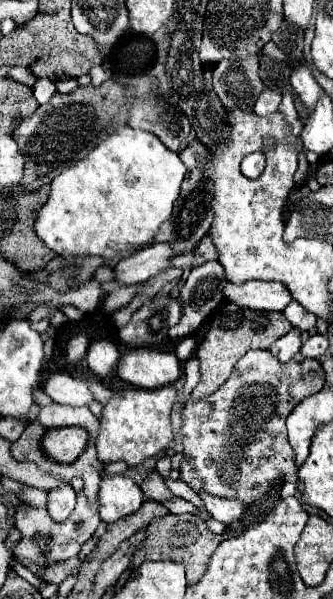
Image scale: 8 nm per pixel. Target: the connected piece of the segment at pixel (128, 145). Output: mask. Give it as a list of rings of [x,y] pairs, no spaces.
[[[119,126],[119,128],[117,128],[113,134],[109,134],[95,150],[91,150],[87,158],[83,158],[81,162],[65,167],[61,174],[57,174],[57,176],[53,178],[49,200],[47,200],[45,206],[41,208],[41,212],[39,212],[39,216],[37,216],[37,222],[35,222],[37,236],[45,242],[47,248],[51,248],[51,250],[57,252],[59,256],[63,256],[63,258],[67,258],[67,260],[75,260],[75,262],[79,262],[79,260],[83,260],[83,258],[87,258],[87,256],[115,258],[115,256],[118,255],[121,259],[127,258],[135,251],[141,250],[141,248],[145,248],[145,246],[149,246],[149,244],[153,244],[159,226],[161,226],[161,224],[171,216],[171,212],[173,212],[173,202],[175,202],[177,196],[179,196],[179,186],[181,186],[185,174],[187,174],[187,168],[185,168],[185,164],[181,162],[179,154],[167,150],[167,148],[163,146],[163,142],[161,142],[155,134],[145,132],[145,130],[135,130],[135,128],[131,128],[131,126]]]

